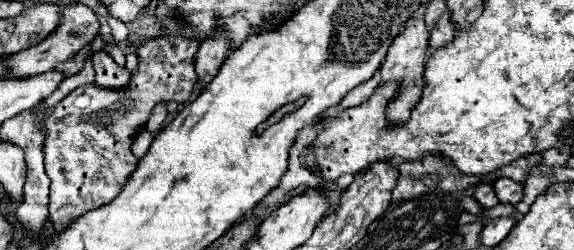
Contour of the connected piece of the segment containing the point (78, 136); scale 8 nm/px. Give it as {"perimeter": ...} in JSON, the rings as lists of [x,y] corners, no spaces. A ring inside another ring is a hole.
{"perimeter":[[[181,16],[173,22],[177,32],[171,38],[165,34],[139,42],[139,64],[125,88],[79,86],[45,116],[43,154],[51,178],[48,211],[55,234],[61,234],[73,218],[111,202],[121,192],[129,174],[137,168],[131,144],[139,130],[145,130],[153,108],[171,100],[185,104],[191,98],[197,84],[195,54],[199,42],[195,36],[179,32],[185,26]]]}

